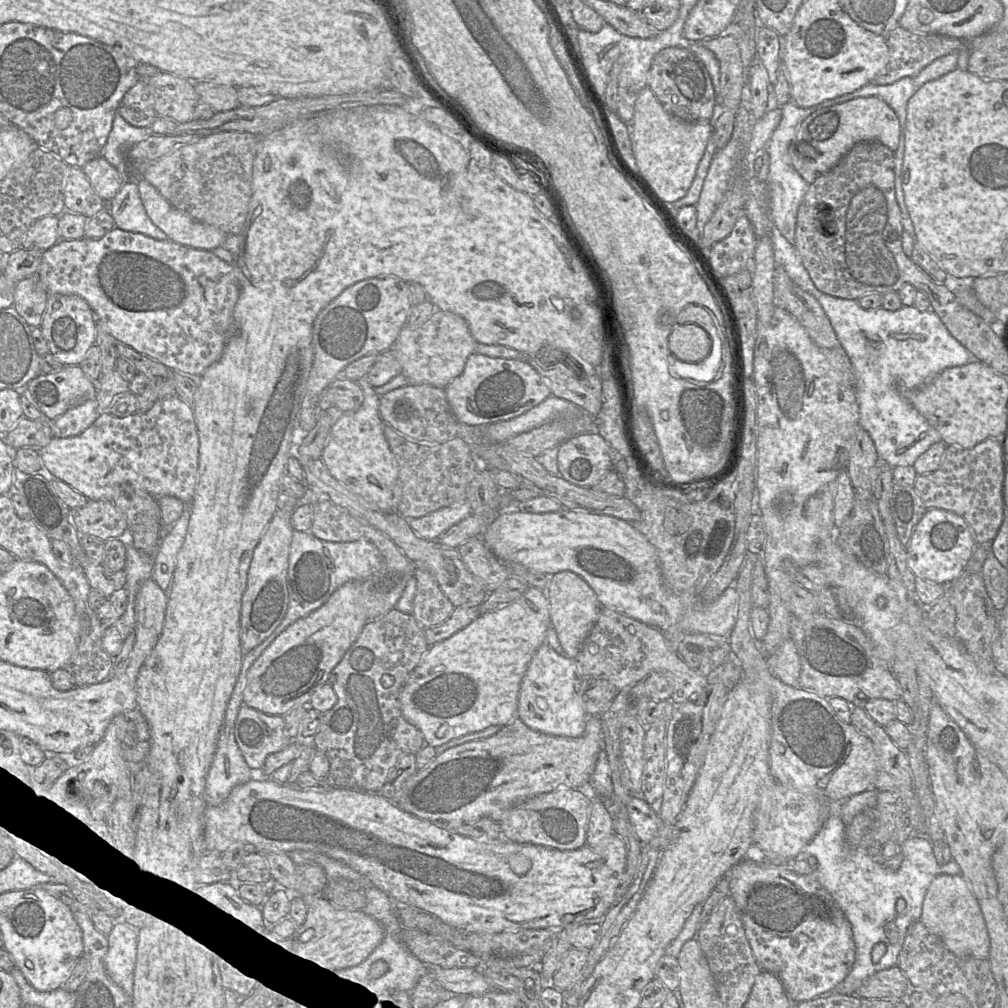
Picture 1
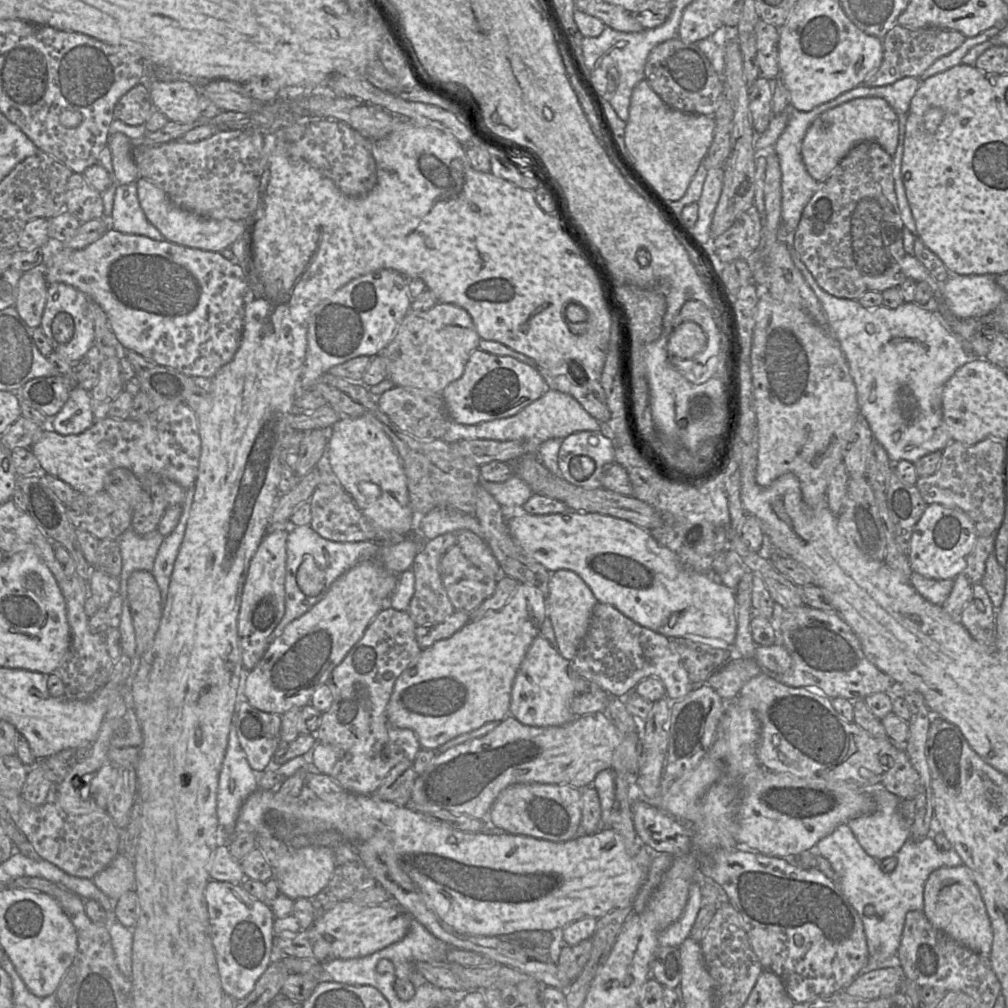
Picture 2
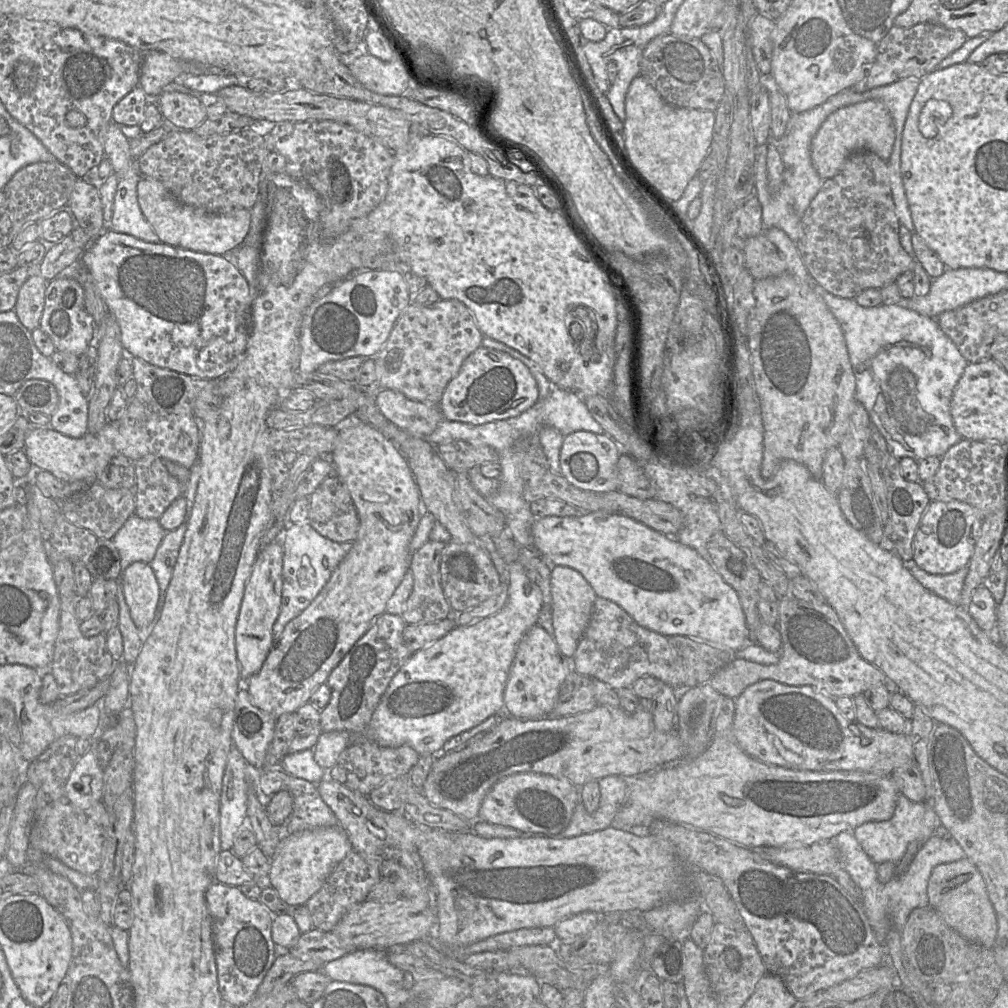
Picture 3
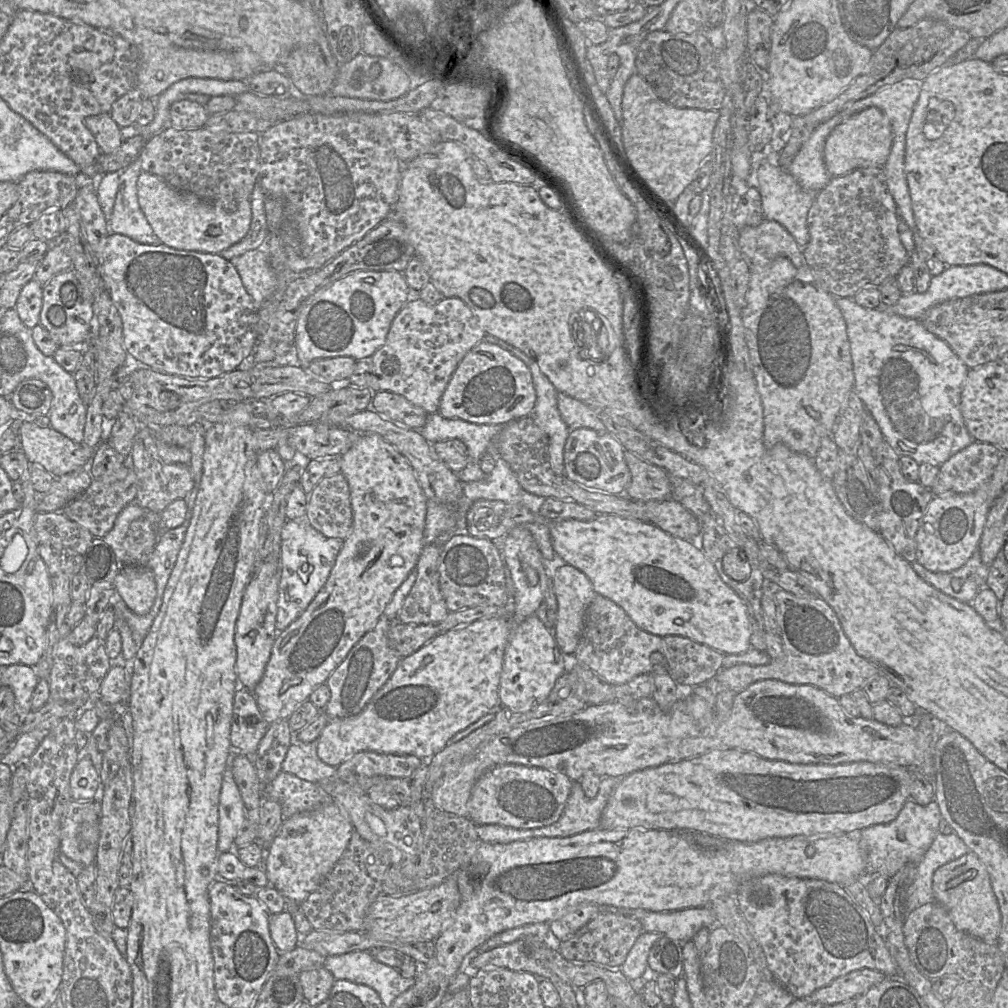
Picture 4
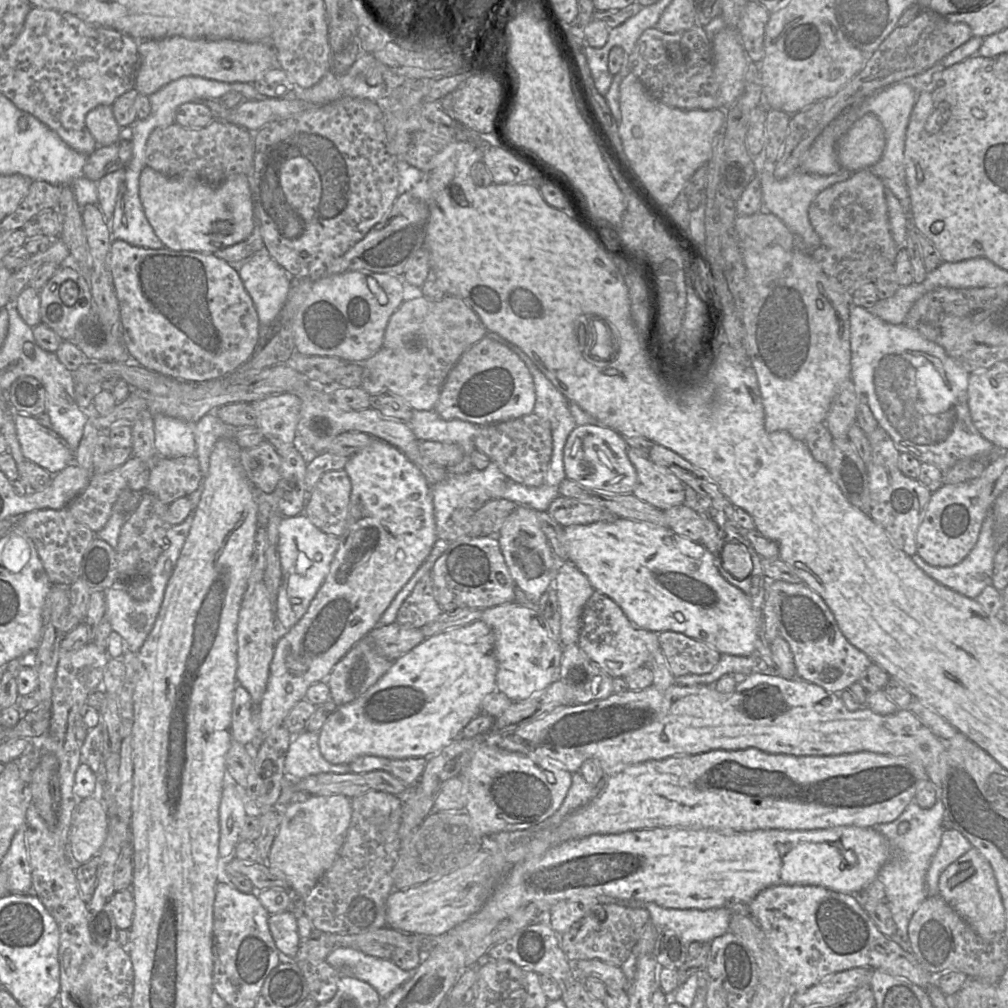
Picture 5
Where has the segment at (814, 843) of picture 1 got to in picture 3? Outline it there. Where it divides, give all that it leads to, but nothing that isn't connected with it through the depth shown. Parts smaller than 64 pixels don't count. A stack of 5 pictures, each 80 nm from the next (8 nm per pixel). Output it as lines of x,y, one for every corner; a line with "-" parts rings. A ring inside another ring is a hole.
844,831
829,841
839,853
841,866
860,888
861,904
869,924
877,941
885,949
886,937
891,927
902,930
913,909
928,906
927,886
932,870
939,864
956,862
966,857
955,839
944,840
934,834
922,844
903,874
894,875
887,883
881,883
877,876
877,864
864,852
853,833

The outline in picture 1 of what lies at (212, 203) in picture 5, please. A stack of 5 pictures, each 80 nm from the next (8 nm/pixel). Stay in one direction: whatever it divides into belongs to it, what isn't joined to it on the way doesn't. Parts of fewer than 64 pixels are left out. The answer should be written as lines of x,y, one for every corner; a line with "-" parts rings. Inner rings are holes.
144,179
137,183
139,195
152,223
172,242
196,249
211,251
222,246
226,234
219,229
192,219
174,208

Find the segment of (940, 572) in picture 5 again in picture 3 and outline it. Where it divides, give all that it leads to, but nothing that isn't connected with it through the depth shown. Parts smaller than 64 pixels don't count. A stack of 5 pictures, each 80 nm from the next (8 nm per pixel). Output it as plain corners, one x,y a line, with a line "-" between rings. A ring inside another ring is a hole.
908,562
906,564
912,576
925,589
951,604
960,604
961,590
968,572
967,567
961,568
951,574
937,575
925,572
914,562

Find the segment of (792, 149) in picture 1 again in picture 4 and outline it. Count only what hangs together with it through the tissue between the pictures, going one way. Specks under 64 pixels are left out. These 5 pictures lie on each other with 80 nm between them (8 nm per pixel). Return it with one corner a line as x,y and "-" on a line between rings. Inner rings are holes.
869,107
837,125
825,141
823,159
833,177
841,177
855,169
884,168
893,144
893,129
888,117
877,107

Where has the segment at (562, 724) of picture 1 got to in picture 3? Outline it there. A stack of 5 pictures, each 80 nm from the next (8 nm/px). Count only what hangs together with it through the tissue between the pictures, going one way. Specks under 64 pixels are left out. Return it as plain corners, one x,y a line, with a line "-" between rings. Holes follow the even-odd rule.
534,625
517,647
504,689
504,712
519,720
550,717
558,698
559,688
571,671
571,658
562,654
555,639
542,627

